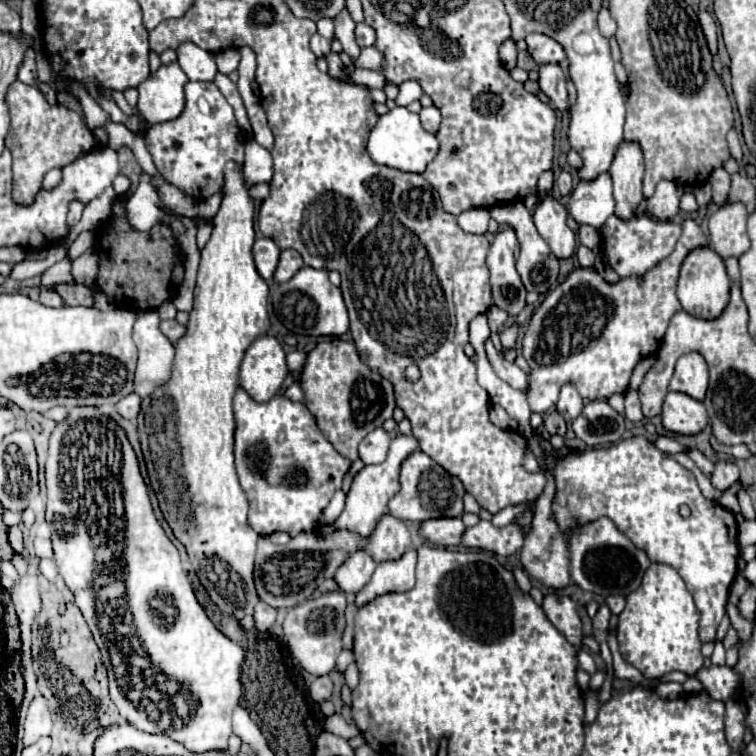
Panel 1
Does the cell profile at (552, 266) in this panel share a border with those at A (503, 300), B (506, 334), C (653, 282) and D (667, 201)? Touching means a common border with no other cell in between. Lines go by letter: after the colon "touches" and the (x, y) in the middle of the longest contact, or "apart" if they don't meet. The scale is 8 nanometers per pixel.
A: touches (520, 276)
B: apart
C: touches (550, 290)
D: apart

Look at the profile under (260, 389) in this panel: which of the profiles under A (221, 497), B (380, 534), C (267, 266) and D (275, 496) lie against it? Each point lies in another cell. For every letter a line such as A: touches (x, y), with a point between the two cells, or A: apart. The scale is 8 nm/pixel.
A: touches (243, 357)
B: apart
C: apart
D: touches (256, 400)

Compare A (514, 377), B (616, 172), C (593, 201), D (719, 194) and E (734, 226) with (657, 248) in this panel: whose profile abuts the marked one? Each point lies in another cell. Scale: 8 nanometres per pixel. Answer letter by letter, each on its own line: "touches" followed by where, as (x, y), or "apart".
A: apart
B: touches (623, 218)
C: touches (605, 221)
D: apart
E: apart

